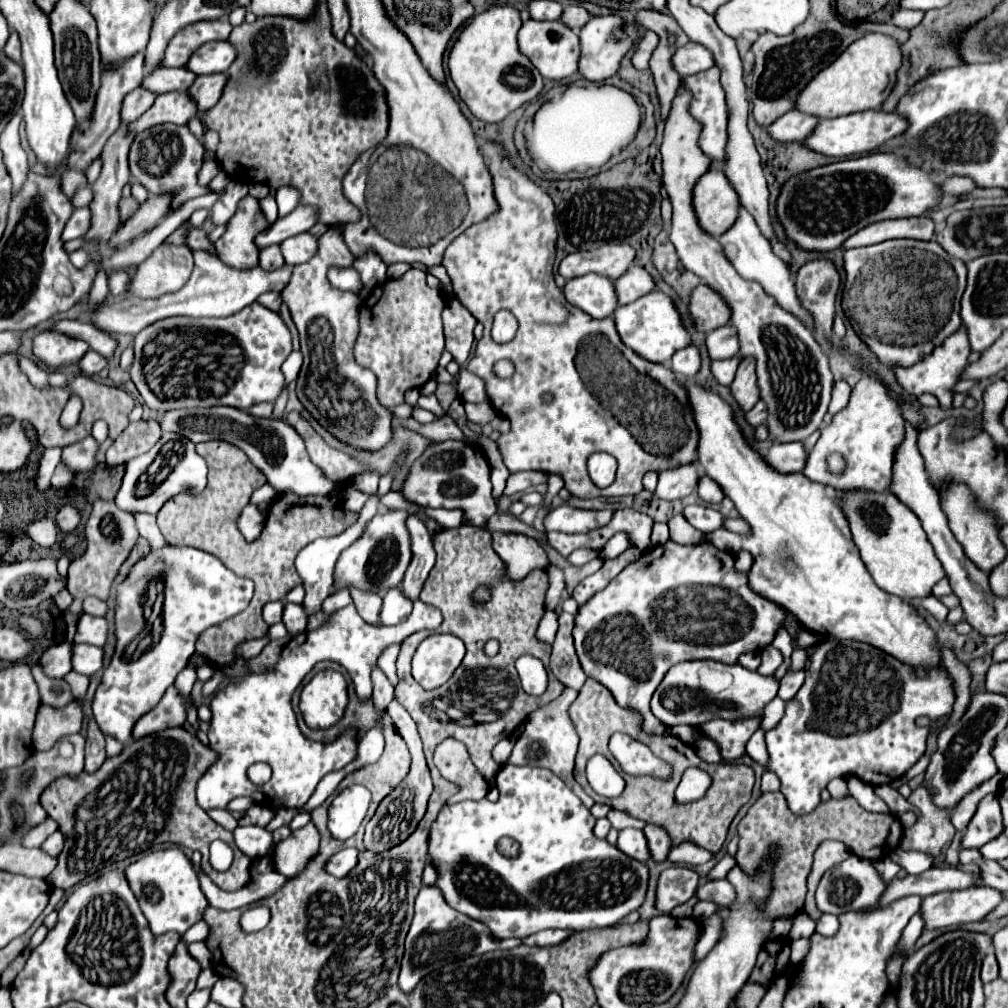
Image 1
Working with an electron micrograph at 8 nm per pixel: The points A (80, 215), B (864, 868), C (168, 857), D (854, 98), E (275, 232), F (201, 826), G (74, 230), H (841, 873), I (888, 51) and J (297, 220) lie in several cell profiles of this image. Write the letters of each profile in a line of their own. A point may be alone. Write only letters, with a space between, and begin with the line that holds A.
A G
B H
C
D I
E J
F

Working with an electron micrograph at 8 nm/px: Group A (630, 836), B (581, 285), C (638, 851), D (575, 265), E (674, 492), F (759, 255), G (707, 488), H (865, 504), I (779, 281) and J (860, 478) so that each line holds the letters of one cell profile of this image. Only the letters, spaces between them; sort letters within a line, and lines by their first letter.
A C
B
D
E
F I
G
H
J

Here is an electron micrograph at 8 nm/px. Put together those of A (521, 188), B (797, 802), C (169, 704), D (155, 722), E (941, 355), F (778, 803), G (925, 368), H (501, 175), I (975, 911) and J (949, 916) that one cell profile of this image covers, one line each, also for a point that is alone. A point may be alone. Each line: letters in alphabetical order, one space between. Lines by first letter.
A H
B
C D
E G
F
I J

